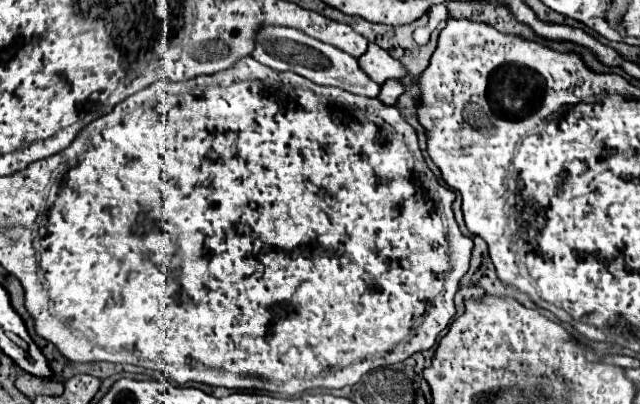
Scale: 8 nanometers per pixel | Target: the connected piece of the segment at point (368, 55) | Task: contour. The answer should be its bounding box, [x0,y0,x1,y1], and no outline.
[357,43,407,85]

